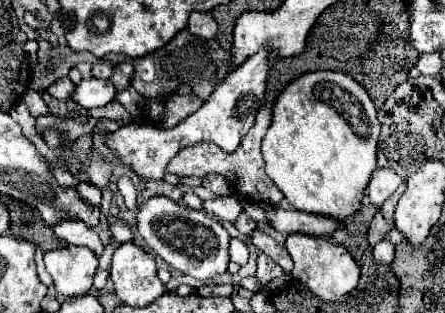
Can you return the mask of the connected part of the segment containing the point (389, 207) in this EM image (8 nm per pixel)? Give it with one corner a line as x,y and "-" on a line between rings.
401,184
399,190
397,190
397,192
379,208
379,212
375,214
375,218
373,218
371,226
369,226
369,234
367,234
371,246
375,246
377,242
381,242
381,240
387,236
387,232
389,232
391,228
395,228
393,212
395,212
395,206
397,206
397,202
399,202
403,190
405,190
405,184

